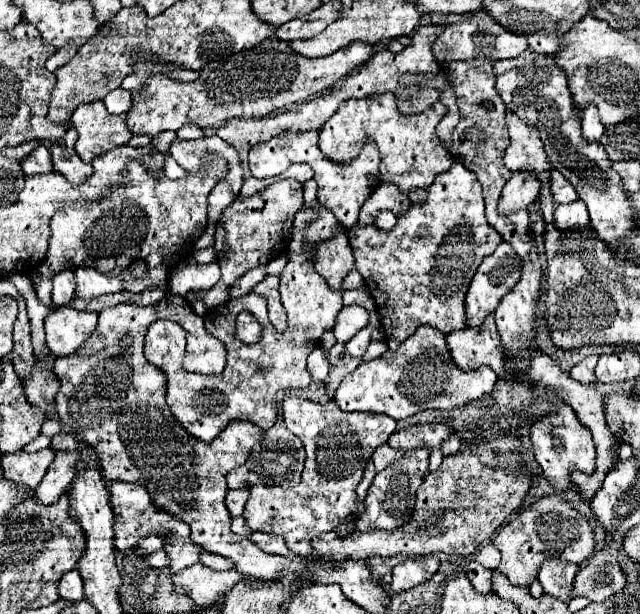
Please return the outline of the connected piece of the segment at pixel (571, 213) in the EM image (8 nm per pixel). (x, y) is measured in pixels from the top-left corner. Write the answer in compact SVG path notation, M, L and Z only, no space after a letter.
M573 201L569 205L557 205L555 213L555 227L557 229L581 229L581 227L589 227L589 215L587 215L587 207L583 201Z

